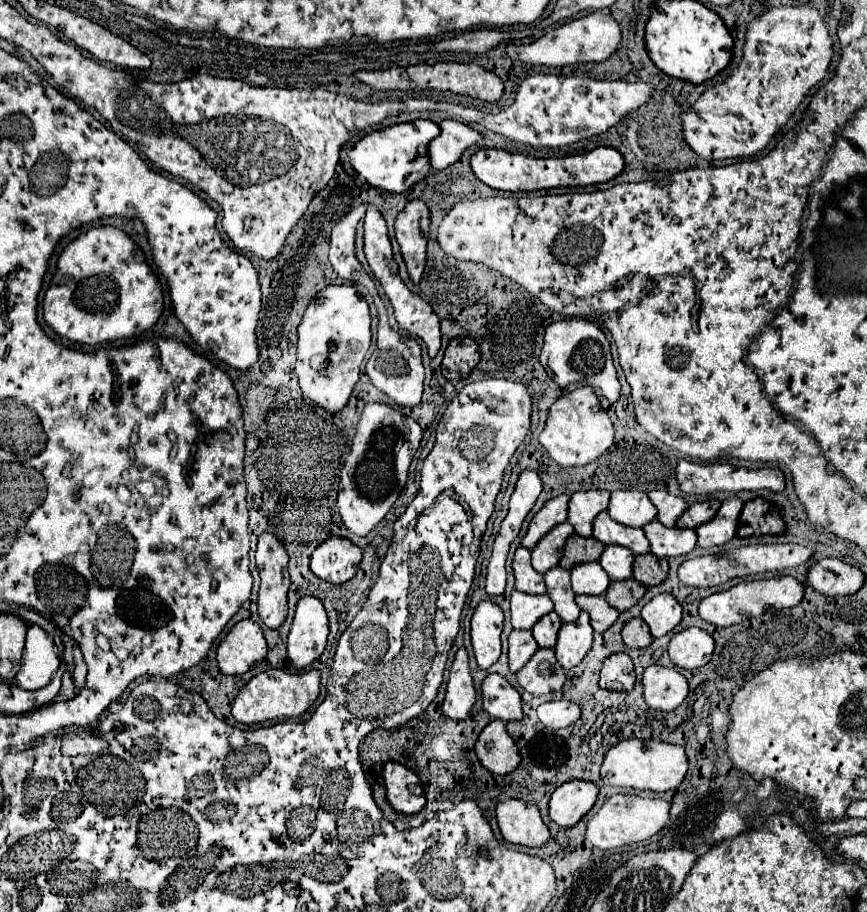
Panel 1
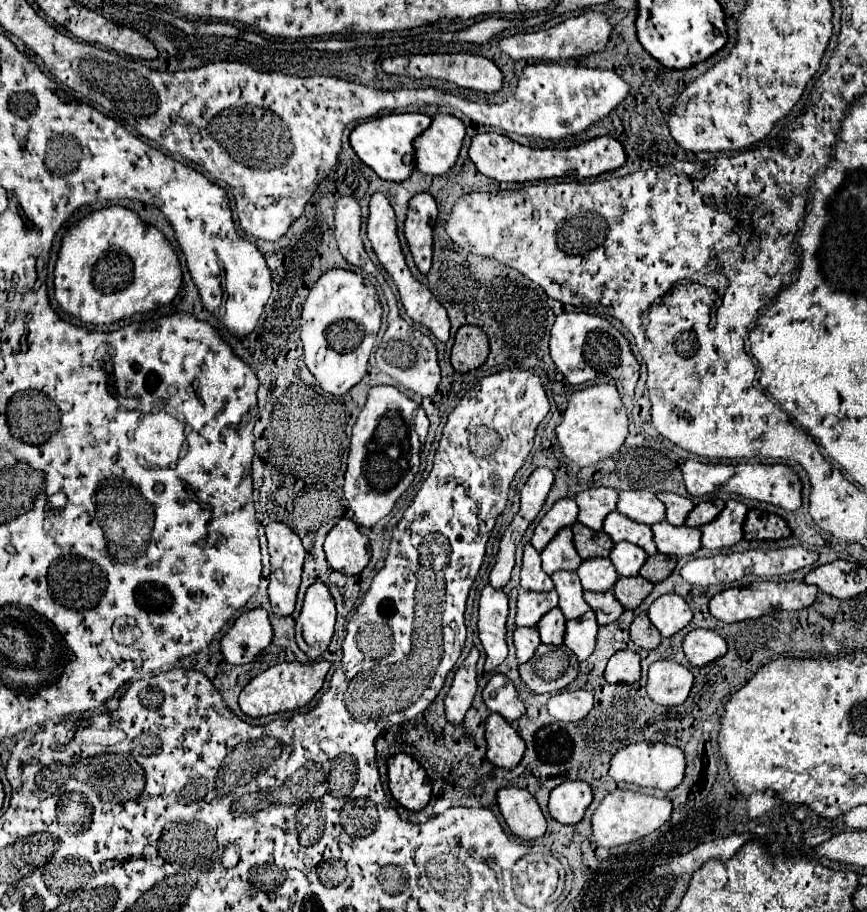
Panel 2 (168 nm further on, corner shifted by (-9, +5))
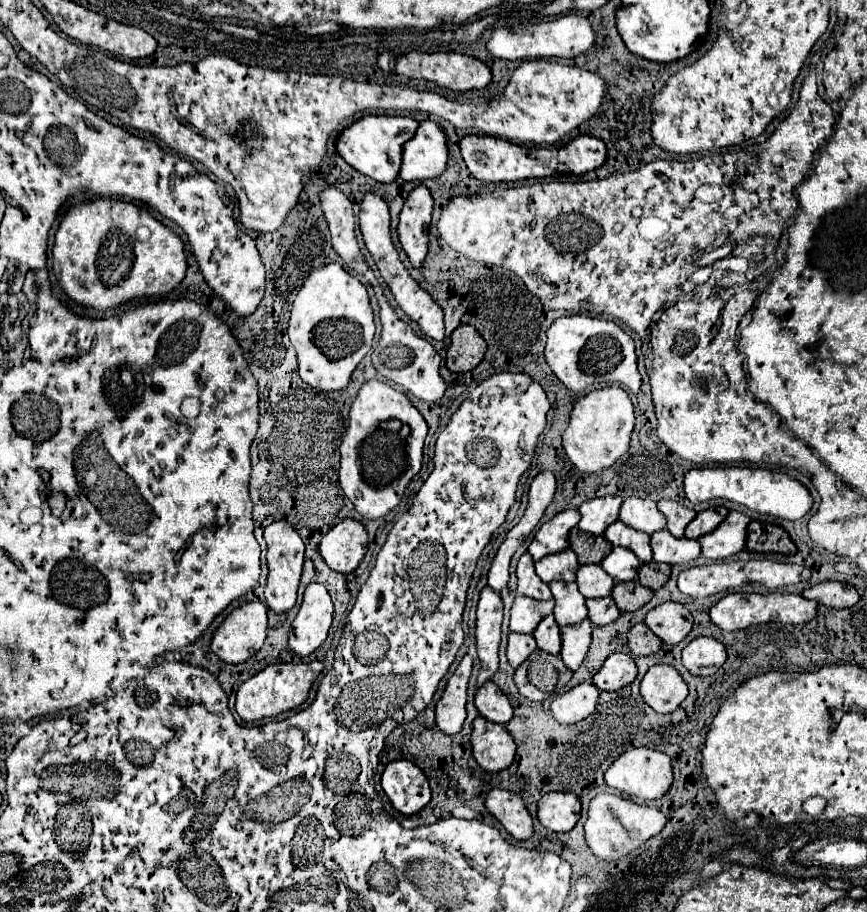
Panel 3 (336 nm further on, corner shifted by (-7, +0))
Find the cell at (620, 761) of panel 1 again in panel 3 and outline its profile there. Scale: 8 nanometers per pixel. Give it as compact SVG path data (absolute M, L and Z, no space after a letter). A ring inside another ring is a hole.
M632 748L624 752L608 770L606 784L618 792L636 796L640 800L658 800L662 798L672 784L672 764L670 758L658 750L650 748Z

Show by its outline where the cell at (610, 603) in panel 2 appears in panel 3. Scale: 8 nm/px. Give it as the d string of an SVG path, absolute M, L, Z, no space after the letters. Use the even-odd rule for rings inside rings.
M612 596L590 598L590 600L586 600L586 606L588 606L588 618L594 626L606 626L620 616L620 610L618 610L616 602L612 600Z

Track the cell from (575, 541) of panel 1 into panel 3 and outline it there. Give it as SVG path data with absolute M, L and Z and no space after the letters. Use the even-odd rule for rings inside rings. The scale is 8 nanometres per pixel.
M572 528L570 532L570 548L576 552L580 564L598 564L612 550L610 542L606 542L604 536L586 534L578 528Z

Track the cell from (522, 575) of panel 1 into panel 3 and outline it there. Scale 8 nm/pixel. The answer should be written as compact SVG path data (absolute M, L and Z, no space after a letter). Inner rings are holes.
M526 552L522 554L522 558L518 560L518 568L516 568L516 576L518 576L518 588L516 592L534 600L550 600L552 592L548 588L548 584L544 584L536 572L534 572L534 560L532 556Z

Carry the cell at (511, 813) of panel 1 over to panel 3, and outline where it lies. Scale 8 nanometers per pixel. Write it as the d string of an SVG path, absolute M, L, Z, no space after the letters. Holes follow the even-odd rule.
M494 788L486 796L486 808L516 840L528 840L534 834L532 818L520 796Z

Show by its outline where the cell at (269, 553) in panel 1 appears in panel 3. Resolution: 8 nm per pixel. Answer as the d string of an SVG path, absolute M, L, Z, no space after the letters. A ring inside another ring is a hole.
M272 522L264 530L264 540L268 548L268 578L266 578L266 604L274 612L286 612L296 604L296 590L302 574L302 564L304 564L304 542L300 534L294 530L292 524L288 522Z

